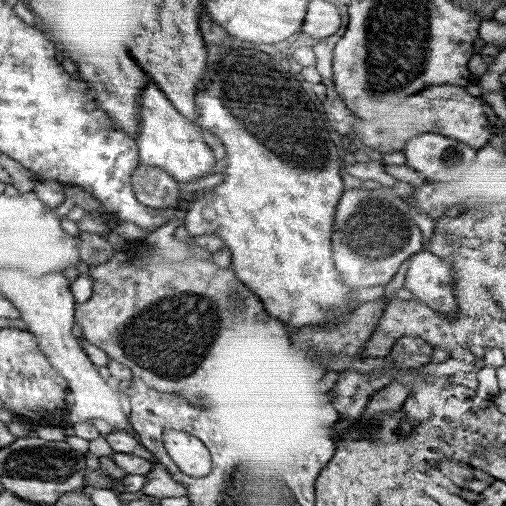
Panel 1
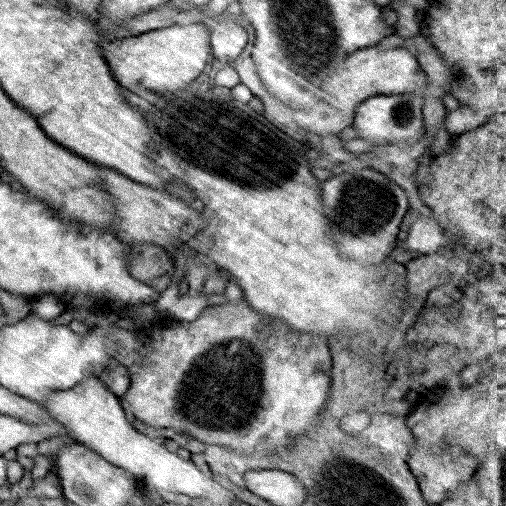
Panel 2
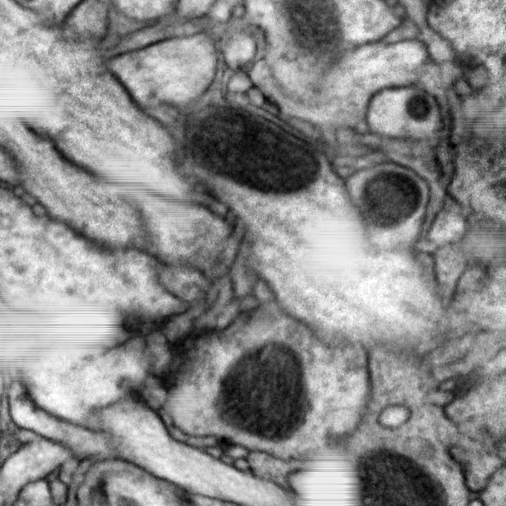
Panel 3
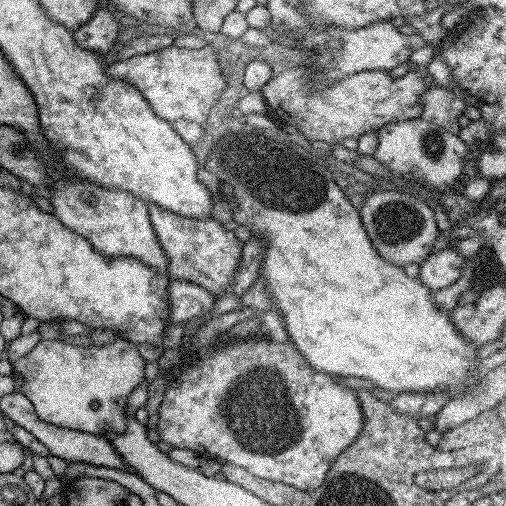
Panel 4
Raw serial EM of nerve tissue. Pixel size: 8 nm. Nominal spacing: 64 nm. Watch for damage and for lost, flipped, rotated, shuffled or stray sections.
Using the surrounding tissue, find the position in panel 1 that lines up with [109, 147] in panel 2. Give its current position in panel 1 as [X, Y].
[169, 72]

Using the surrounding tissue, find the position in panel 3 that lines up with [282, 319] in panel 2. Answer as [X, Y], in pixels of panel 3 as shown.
[313, 319]

